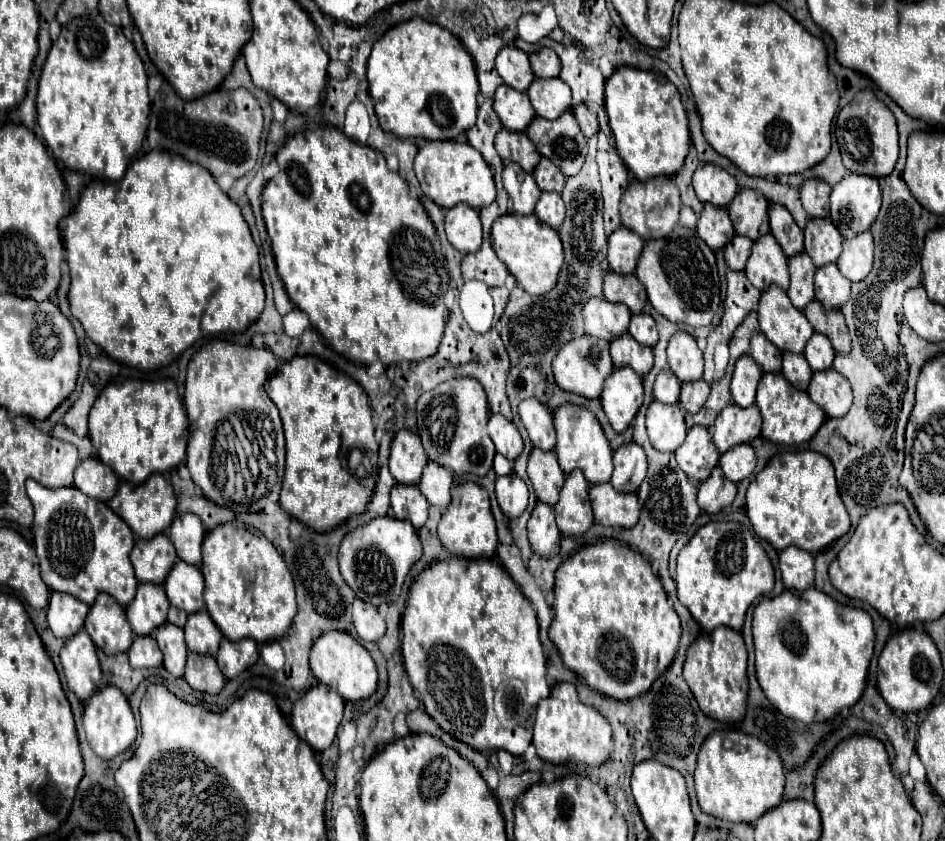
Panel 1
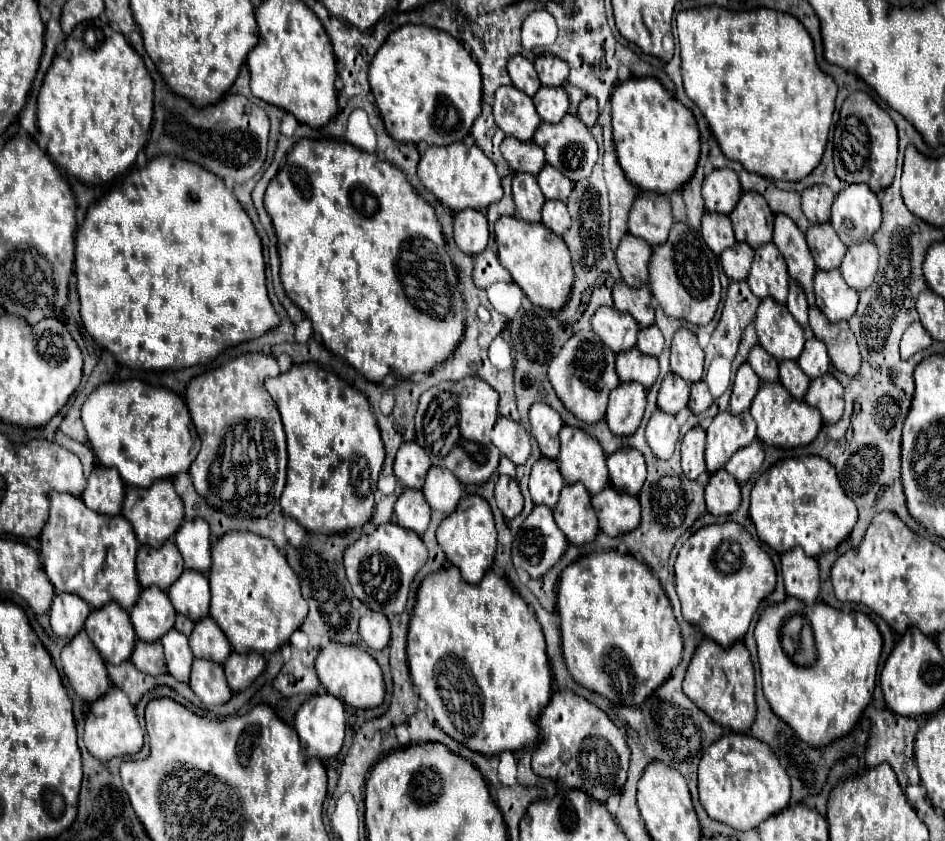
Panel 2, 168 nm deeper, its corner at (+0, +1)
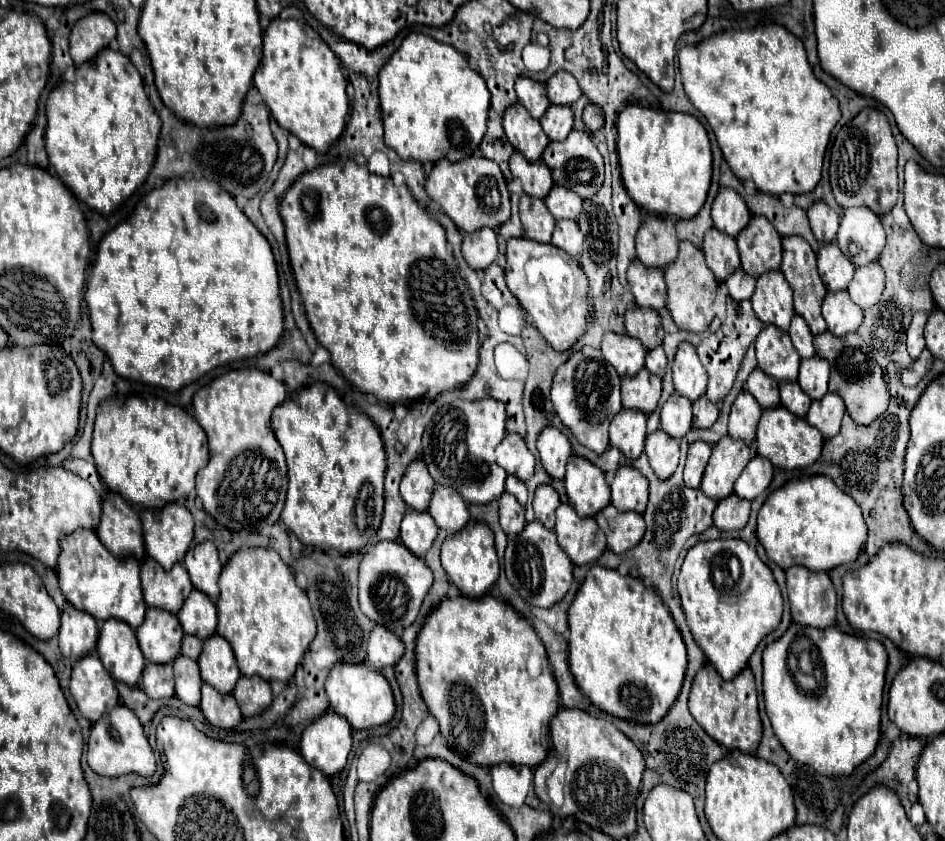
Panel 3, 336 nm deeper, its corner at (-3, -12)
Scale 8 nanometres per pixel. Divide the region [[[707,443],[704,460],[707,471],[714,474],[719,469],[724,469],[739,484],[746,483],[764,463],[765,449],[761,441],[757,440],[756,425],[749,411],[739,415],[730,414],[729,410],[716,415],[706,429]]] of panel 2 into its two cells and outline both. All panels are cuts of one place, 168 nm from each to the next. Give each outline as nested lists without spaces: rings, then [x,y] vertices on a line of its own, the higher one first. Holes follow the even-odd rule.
[[[726,410],[716,415],[706,433],[704,460],[710,474],[725,467],[736,451],[757,440],[756,425],[749,411],[732,415]]]
[[[755,440],[750,445],[736,451],[723,469],[739,484],[746,483],[761,468],[765,459],[764,454],[762,442]]]

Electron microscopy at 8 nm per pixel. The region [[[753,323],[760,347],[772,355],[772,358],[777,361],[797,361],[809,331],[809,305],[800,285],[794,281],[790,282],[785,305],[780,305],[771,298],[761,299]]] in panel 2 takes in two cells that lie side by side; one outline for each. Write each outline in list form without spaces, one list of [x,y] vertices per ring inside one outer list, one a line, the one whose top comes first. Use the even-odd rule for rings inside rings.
[[[791,281],[789,284],[789,294],[785,307],[788,309],[792,318],[799,323],[800,328],[809,331],[809,305],[800,285]]]
[[[761,299],[753,320],[757,341],[777,361],[797,361],[808,335],[800,328],[785,305]]]

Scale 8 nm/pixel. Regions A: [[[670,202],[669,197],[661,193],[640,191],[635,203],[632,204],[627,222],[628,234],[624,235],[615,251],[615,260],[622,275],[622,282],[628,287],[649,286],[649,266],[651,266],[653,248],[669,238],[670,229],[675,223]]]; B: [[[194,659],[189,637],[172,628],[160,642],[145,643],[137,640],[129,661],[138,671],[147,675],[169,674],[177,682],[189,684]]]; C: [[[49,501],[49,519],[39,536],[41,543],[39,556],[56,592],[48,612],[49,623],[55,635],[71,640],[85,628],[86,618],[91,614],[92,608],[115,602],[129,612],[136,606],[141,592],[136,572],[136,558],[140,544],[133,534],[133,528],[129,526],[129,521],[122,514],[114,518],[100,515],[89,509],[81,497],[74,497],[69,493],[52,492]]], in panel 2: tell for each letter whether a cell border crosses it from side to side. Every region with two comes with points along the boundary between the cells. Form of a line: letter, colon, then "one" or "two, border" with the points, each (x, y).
A: two, border (628, 234), (641, 238), (652, 248)
B: two, border (160, 642), (164, 658), (167, 673)
C: two, border (56, 593), (58, 591), (72, 592), (83, 598), (92, 607)

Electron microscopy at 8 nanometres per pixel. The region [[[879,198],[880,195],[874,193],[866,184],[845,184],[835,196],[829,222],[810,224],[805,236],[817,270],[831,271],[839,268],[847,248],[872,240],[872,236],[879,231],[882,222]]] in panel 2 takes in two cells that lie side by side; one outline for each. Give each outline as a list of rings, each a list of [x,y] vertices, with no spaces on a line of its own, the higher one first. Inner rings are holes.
[[[845,184],[832,204],[830,224],[847,248],[872,240],[882,222],[880,195],[866,184]]]
[[[830,222],[810,224],[805,236],[817,270],[831,271],[840,267],[847,247],[842,243]]]

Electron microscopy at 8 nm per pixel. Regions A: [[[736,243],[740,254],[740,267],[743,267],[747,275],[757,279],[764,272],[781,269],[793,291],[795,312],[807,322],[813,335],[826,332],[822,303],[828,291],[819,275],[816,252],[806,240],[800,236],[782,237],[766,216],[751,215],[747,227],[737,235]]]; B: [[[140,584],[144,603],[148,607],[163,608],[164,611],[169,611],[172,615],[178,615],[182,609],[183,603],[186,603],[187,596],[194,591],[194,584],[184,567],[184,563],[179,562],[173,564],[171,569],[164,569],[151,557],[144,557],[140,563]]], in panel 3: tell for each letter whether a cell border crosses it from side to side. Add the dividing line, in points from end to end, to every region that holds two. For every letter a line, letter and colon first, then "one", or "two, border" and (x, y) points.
A: two, border (782, 237), (781, 253), (780, 268)
B: one

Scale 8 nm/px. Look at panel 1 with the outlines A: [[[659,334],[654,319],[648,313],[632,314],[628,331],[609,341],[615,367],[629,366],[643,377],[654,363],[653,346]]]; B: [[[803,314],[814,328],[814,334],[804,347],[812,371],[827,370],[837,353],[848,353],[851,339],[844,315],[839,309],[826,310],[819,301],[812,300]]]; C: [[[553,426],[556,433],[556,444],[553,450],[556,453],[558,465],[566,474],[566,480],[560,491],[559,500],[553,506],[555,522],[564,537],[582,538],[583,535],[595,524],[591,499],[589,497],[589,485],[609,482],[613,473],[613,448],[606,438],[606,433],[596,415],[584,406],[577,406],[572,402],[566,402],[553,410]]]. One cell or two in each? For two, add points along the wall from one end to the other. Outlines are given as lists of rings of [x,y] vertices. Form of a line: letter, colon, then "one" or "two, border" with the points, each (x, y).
A: two, border (628, 331), (638, 342), (652, 347)
B: two, border (815, 332), (823, 333), (837, 352)
C: two, border (567, 475), (574, 469), (579, 469), (589, 484)

